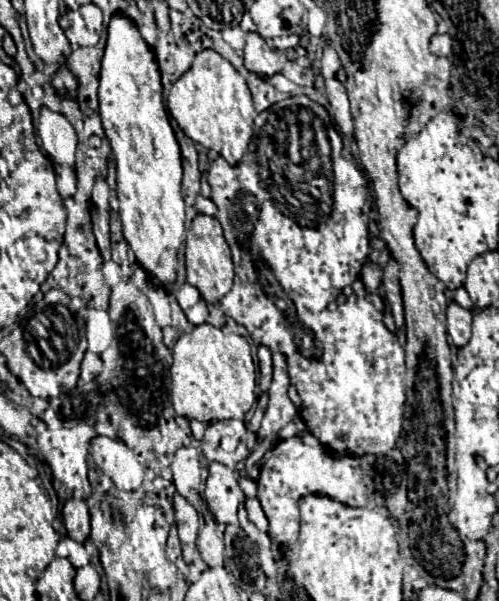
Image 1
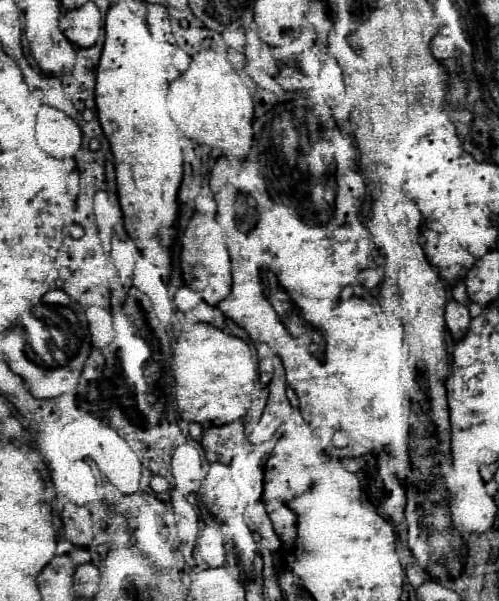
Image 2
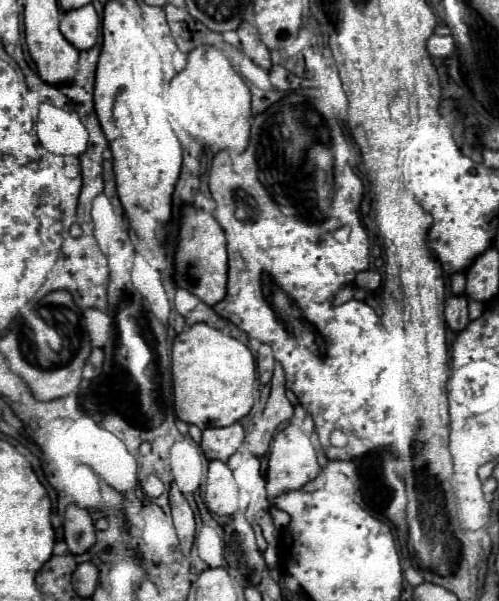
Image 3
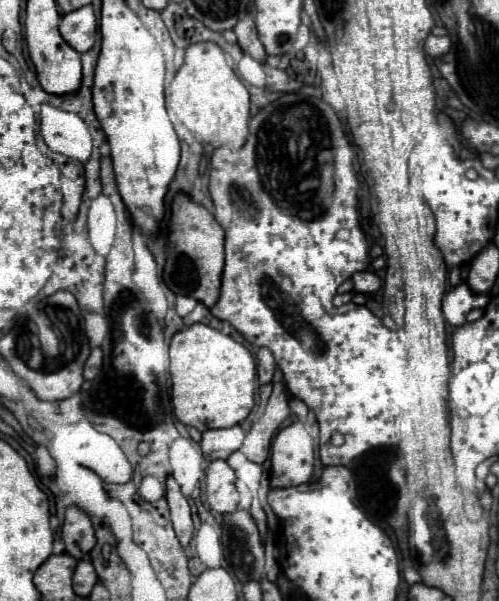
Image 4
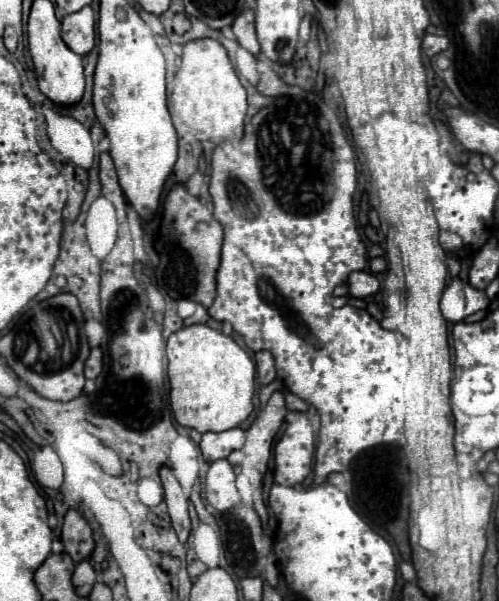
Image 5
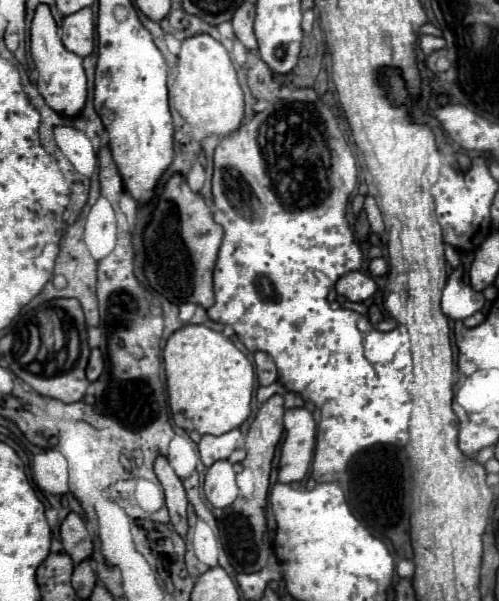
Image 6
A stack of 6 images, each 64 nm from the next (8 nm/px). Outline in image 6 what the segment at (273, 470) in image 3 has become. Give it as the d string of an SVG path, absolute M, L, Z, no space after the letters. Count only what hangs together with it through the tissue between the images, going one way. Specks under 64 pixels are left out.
M290 408L284 414L286 440L280 456L280 482L298 482L306 476L316 444L316 424L306 408Z

